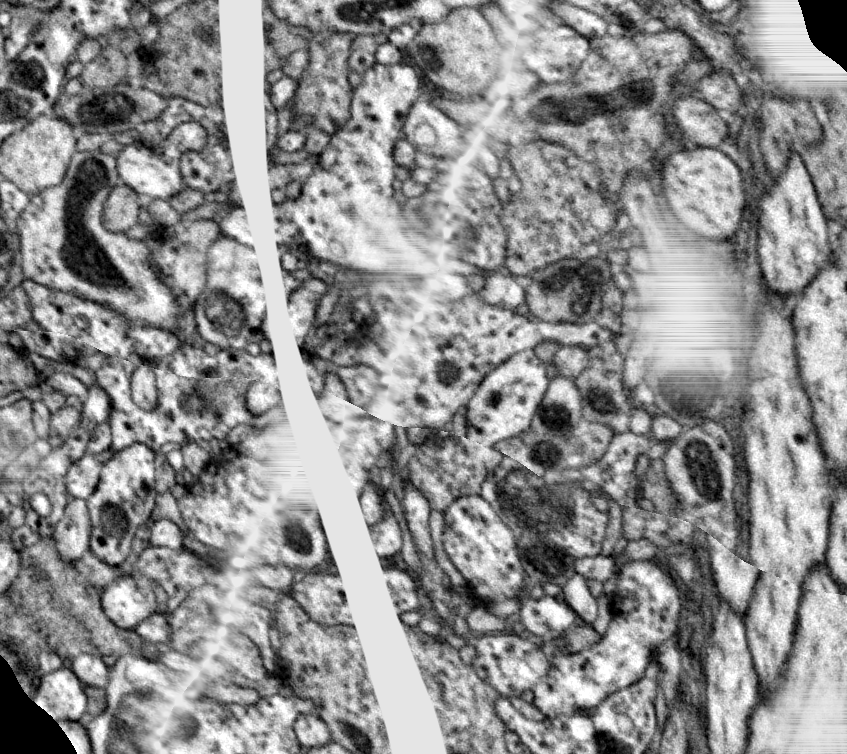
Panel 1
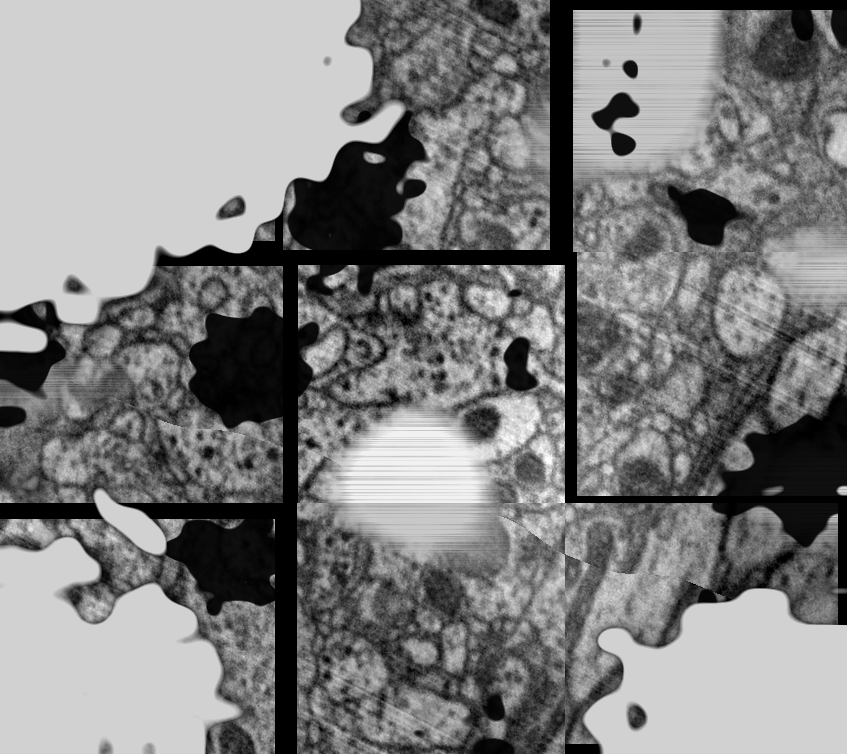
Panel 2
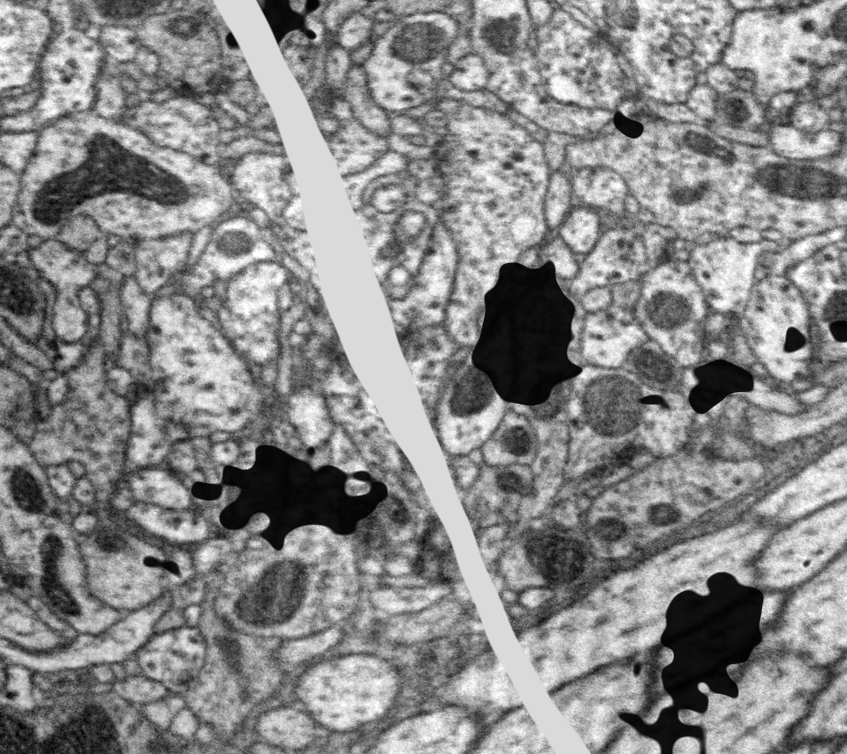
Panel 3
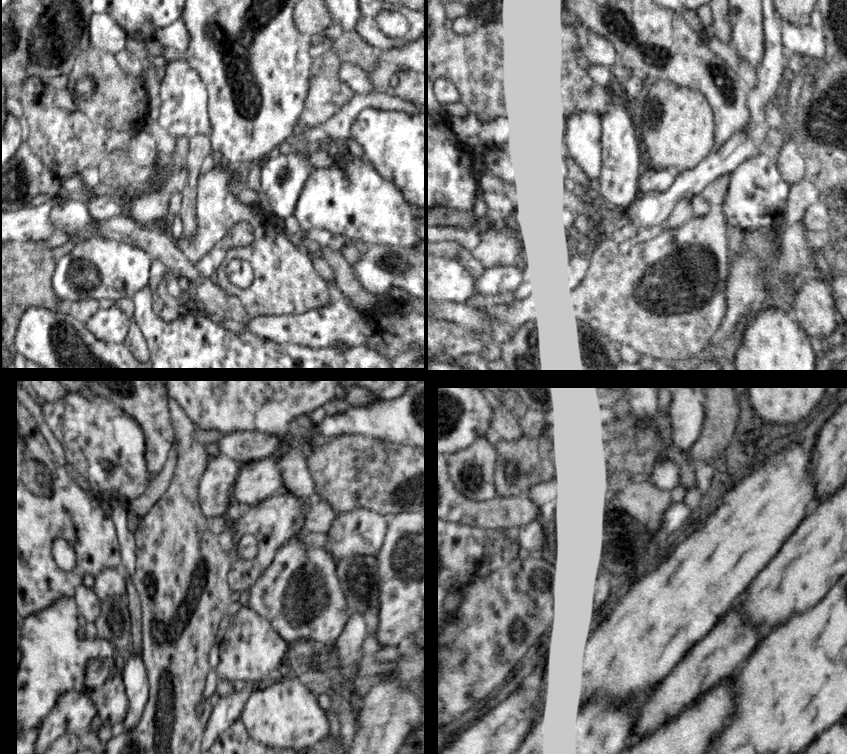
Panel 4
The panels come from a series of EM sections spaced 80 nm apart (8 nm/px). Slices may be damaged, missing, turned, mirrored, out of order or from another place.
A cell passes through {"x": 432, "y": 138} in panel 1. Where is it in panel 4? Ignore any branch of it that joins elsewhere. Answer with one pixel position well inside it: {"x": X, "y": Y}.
{"x": 582, "y": 135}

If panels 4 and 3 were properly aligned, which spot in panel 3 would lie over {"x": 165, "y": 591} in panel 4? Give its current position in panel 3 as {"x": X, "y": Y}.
{"x": 692, "y": 156}

